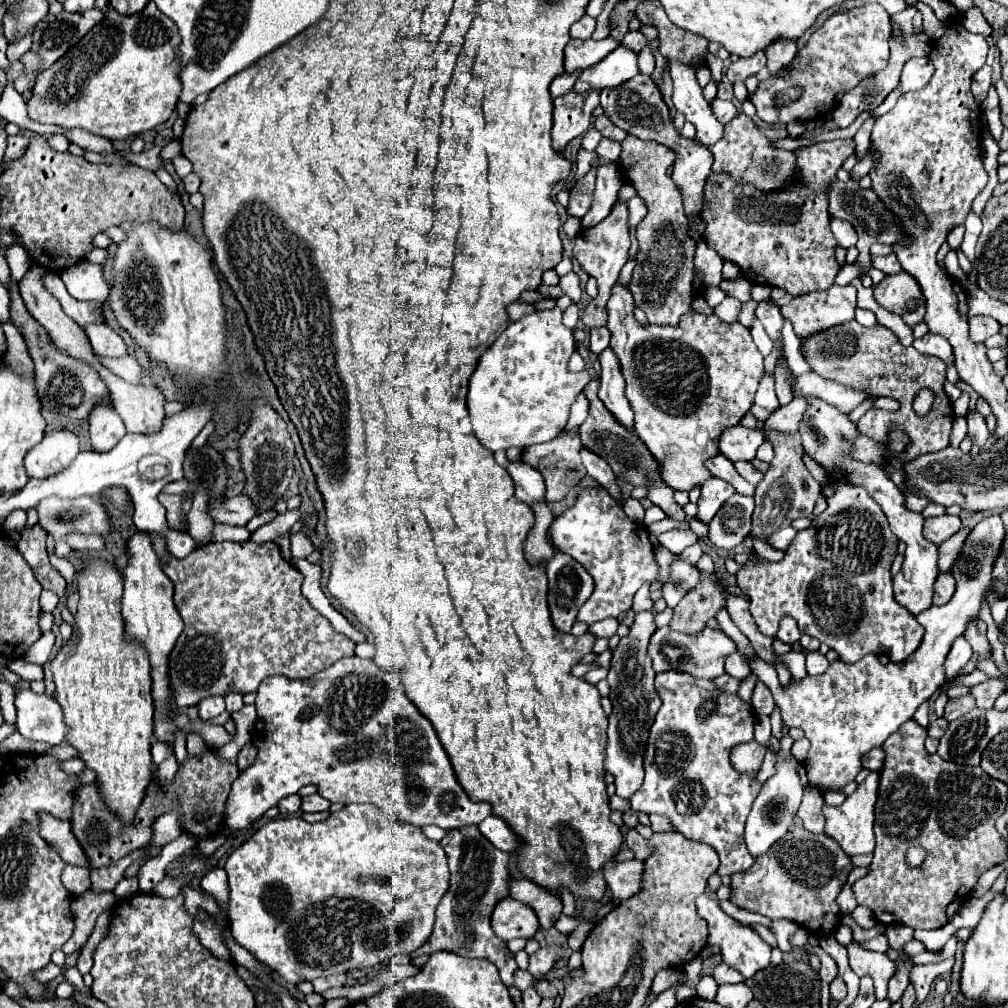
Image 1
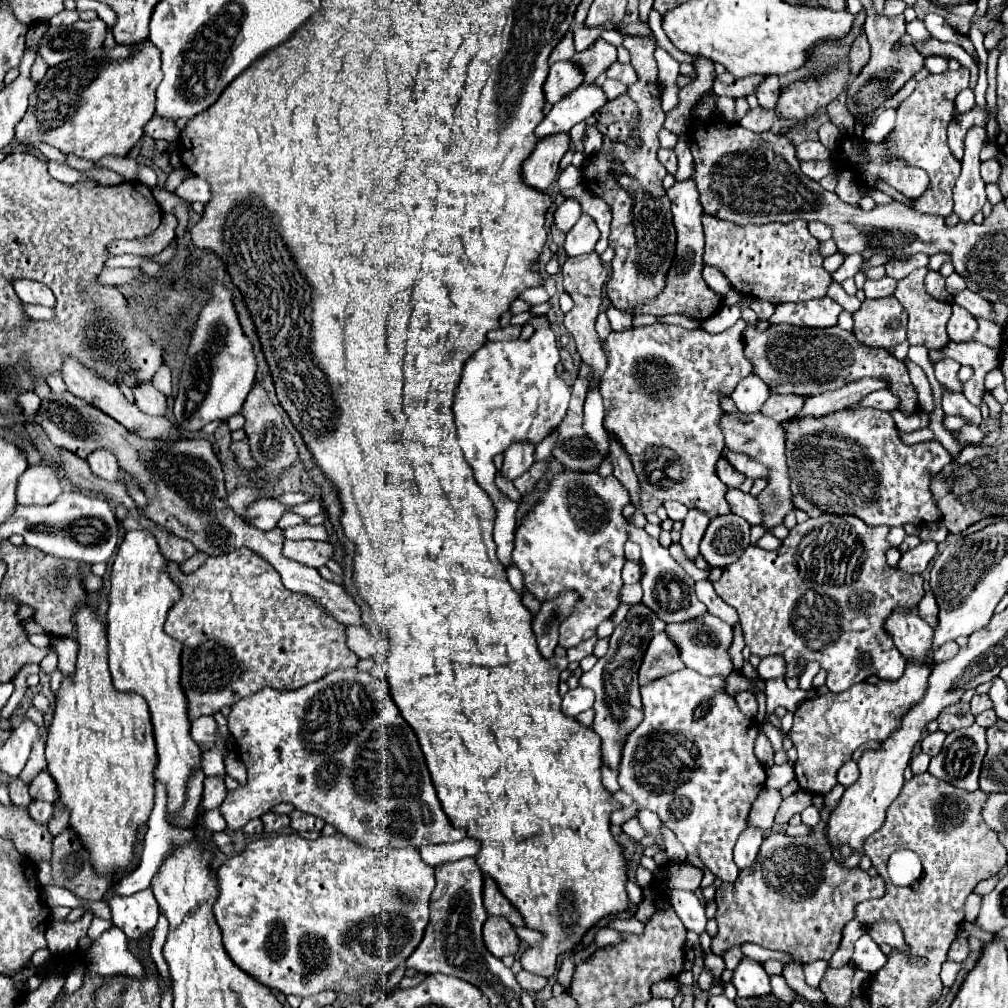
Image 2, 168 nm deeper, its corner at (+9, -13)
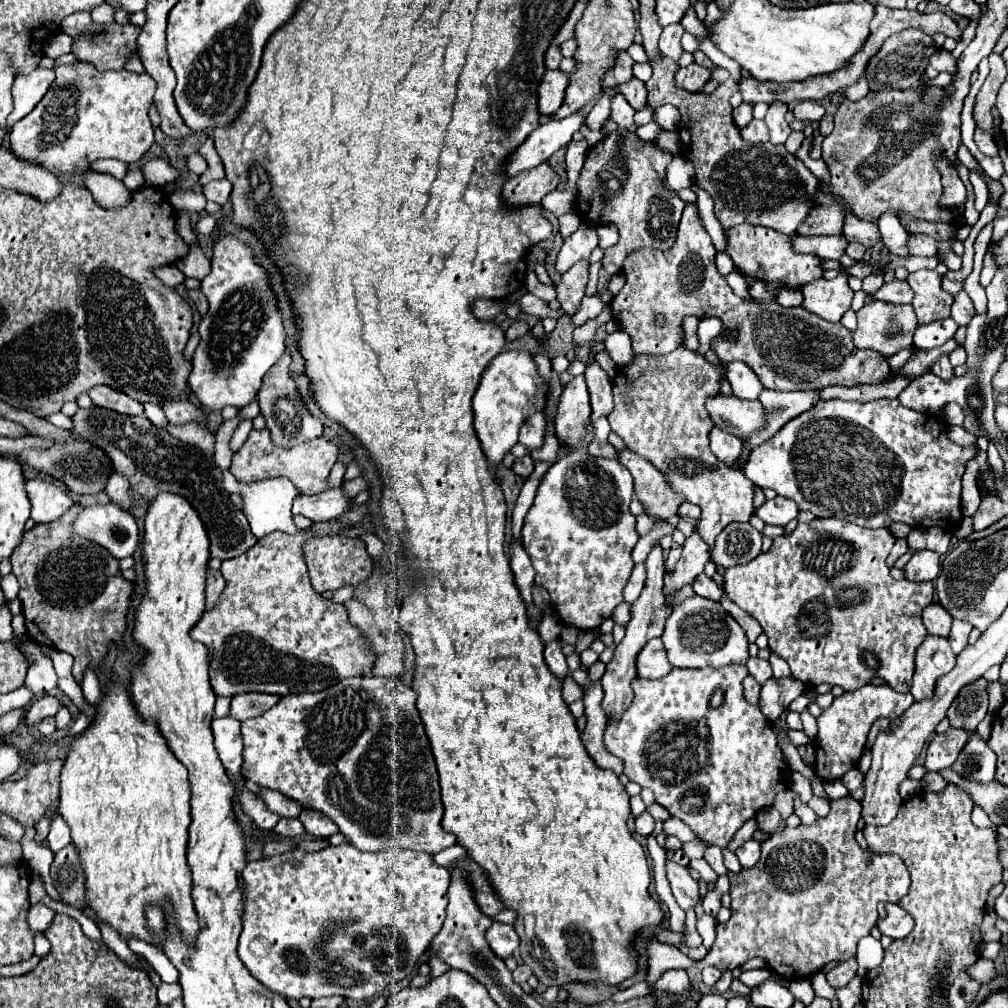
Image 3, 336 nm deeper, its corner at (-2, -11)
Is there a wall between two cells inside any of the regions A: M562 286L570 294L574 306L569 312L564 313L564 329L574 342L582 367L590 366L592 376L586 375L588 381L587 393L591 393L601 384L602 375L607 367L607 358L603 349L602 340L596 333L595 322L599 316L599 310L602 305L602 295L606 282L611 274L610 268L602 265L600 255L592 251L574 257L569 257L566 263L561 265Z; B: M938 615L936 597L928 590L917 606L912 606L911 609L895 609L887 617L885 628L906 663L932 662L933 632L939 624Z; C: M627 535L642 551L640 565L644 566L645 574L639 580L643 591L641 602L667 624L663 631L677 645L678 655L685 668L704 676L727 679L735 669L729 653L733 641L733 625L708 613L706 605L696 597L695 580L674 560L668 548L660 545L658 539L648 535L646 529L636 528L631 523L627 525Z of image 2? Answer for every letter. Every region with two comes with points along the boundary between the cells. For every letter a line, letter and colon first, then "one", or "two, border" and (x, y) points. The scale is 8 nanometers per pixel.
A: one
B: two, border (916, 606), (917, 613), (933, 629)
C: two, border (706, 610), (695, 618), (686, 619), (683, 622), (669, 622), (667, 624)

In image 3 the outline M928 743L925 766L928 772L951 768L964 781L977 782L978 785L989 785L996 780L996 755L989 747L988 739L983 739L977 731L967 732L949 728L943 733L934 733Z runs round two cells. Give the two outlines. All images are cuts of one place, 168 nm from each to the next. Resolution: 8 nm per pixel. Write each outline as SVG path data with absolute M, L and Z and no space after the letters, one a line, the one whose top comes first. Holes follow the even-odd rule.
M952 727L946 732L934 733L933 739L927 746L927 759L924 764L928 768L928 772L950 768L962 747L965 746L969 733Z
M977 731L969 733L965 746L951 764L951 770L964 781L989 785L996 780L996 755Z

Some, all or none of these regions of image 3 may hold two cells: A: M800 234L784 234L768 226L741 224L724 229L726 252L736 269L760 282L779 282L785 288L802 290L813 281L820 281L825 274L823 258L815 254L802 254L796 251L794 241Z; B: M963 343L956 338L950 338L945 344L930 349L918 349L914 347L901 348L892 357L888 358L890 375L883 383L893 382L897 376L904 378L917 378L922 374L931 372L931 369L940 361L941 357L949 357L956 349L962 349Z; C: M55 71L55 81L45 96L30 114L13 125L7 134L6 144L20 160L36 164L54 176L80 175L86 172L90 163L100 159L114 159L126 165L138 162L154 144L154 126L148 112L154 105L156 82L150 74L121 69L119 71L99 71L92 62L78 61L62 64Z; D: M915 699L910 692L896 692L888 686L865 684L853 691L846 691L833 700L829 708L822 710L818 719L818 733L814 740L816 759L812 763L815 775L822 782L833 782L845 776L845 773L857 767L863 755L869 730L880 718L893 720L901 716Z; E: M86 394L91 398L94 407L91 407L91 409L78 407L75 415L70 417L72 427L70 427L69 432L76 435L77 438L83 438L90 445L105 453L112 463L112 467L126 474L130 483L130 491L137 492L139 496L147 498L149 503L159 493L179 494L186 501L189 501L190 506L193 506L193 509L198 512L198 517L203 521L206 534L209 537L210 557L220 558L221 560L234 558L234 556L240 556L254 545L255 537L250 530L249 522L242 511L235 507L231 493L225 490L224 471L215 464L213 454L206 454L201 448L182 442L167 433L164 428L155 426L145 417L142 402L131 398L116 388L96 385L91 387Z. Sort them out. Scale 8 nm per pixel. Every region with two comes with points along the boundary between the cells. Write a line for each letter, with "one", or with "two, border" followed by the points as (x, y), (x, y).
A: one
B: two, border (915, 350), (906, 362), (897, 369), (890, 371)
C: one
D: one
E: two, border (94, 406), (112, 409), (127, 415), (144, 415)

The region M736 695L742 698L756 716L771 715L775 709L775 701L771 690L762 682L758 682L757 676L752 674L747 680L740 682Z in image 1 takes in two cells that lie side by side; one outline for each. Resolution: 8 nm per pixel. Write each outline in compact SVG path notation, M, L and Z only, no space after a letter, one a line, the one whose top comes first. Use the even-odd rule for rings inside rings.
M752 674L747 680L740 682L738 691L736 692L736 695L742 698L742 701L747 704L752 712L754 712L754 709L752 708L752 696L755 682L758 682L758 678Z
M755 682L752 696L752 708L754 709L754 714L756 714L756 716L771 715L773 709L775 709L775 704L771 690L769 690L762 682Z

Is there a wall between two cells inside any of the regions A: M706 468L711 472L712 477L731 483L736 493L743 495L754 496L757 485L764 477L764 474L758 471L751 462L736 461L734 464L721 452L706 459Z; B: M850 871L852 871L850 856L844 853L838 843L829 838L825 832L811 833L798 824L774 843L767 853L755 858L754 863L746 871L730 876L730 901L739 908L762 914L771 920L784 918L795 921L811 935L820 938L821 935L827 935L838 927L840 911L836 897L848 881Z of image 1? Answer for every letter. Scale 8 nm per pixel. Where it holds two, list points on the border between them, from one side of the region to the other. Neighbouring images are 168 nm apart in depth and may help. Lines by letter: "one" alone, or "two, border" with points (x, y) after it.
A: two, border (735, 464), (734, 469), (736, 472), (755, 487)
B: one

